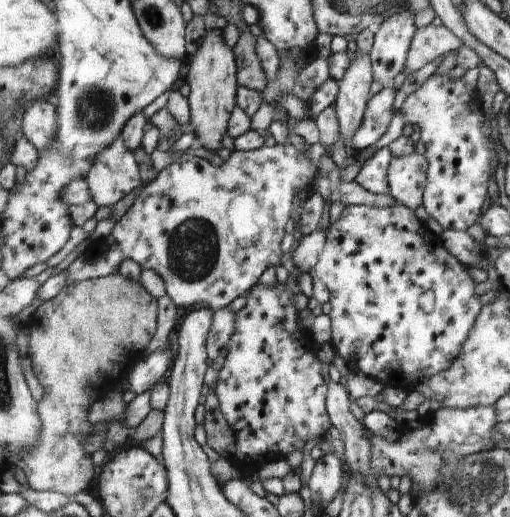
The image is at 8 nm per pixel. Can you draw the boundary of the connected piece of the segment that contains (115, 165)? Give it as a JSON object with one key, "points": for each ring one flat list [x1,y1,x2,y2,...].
{"points":[[124,136,98,156,87,180,98,206,114,206,142,188,142,168]]}

